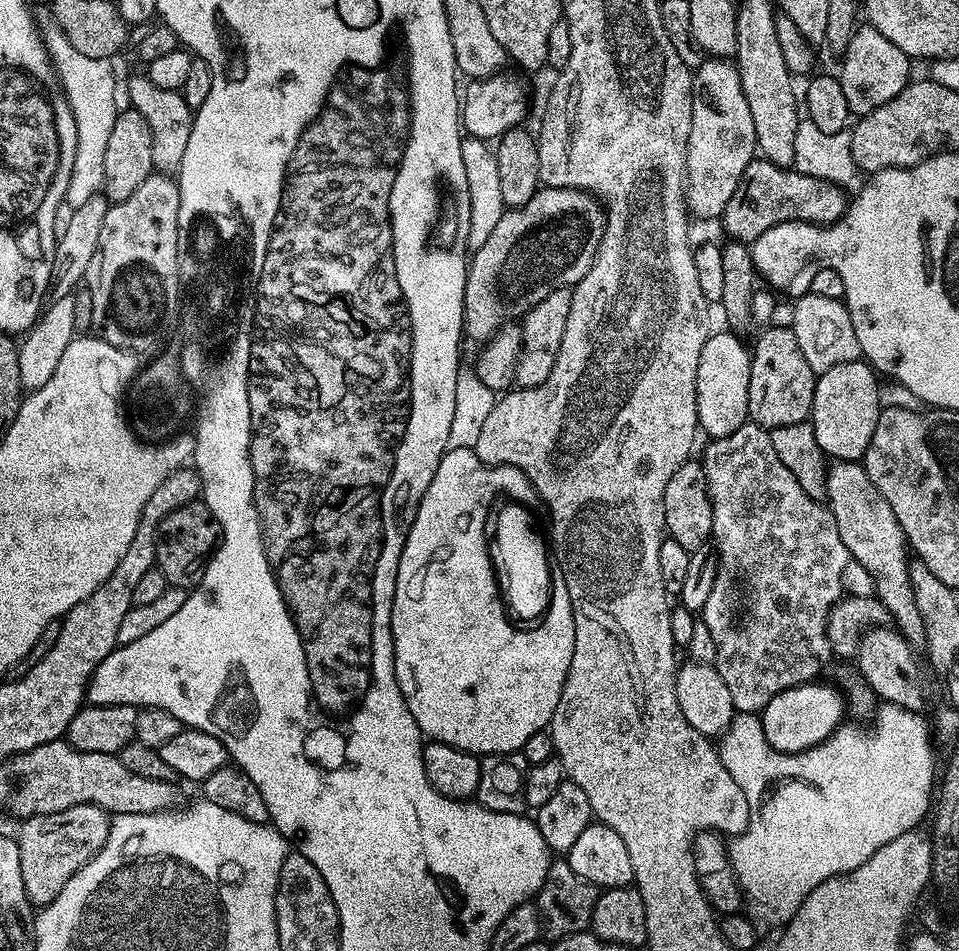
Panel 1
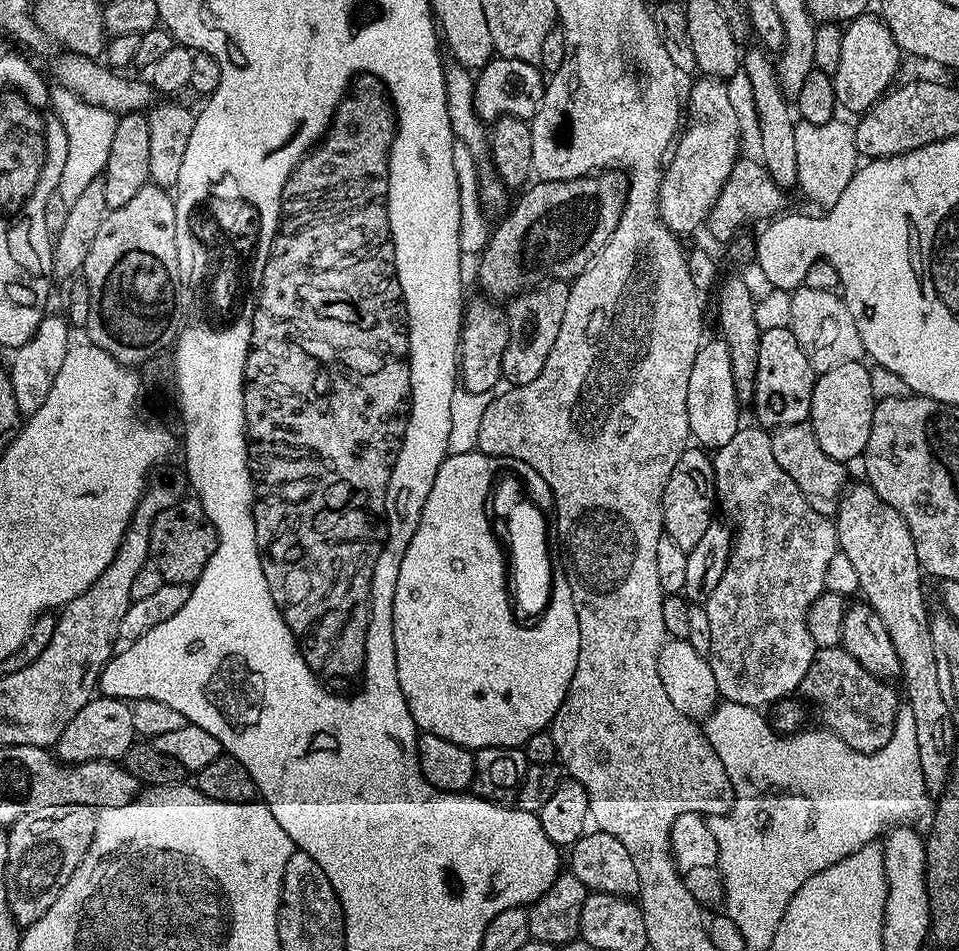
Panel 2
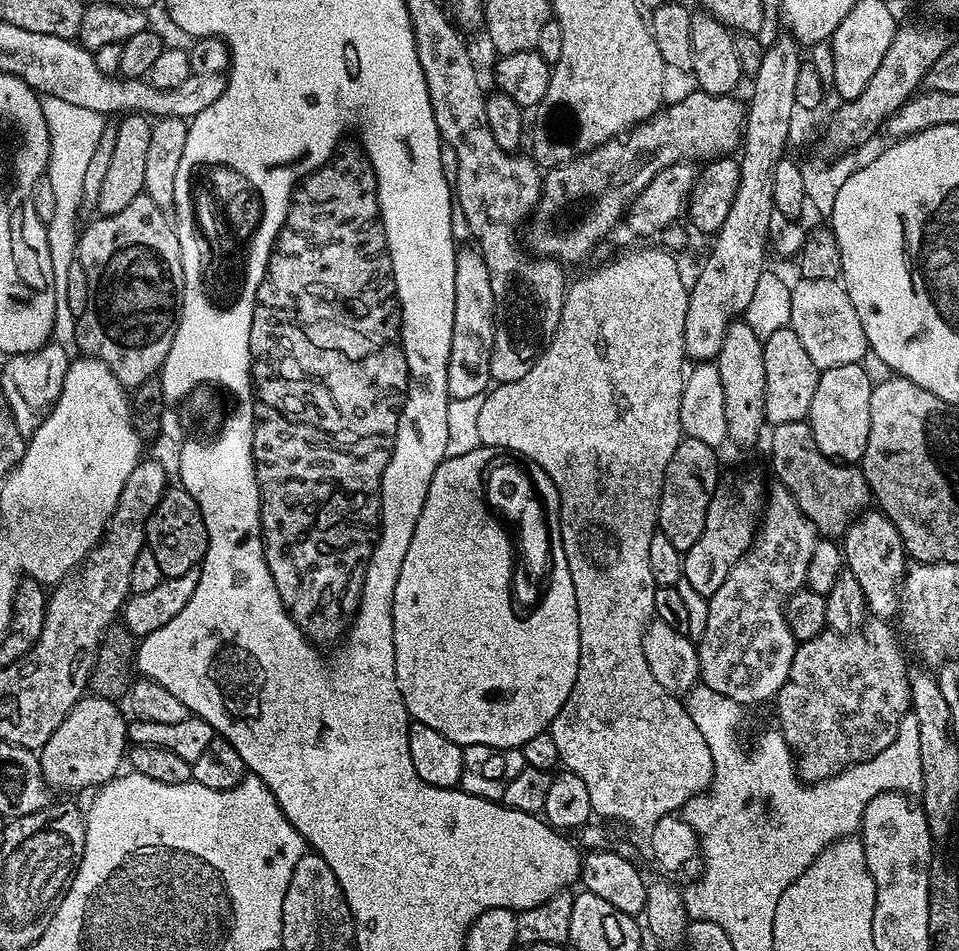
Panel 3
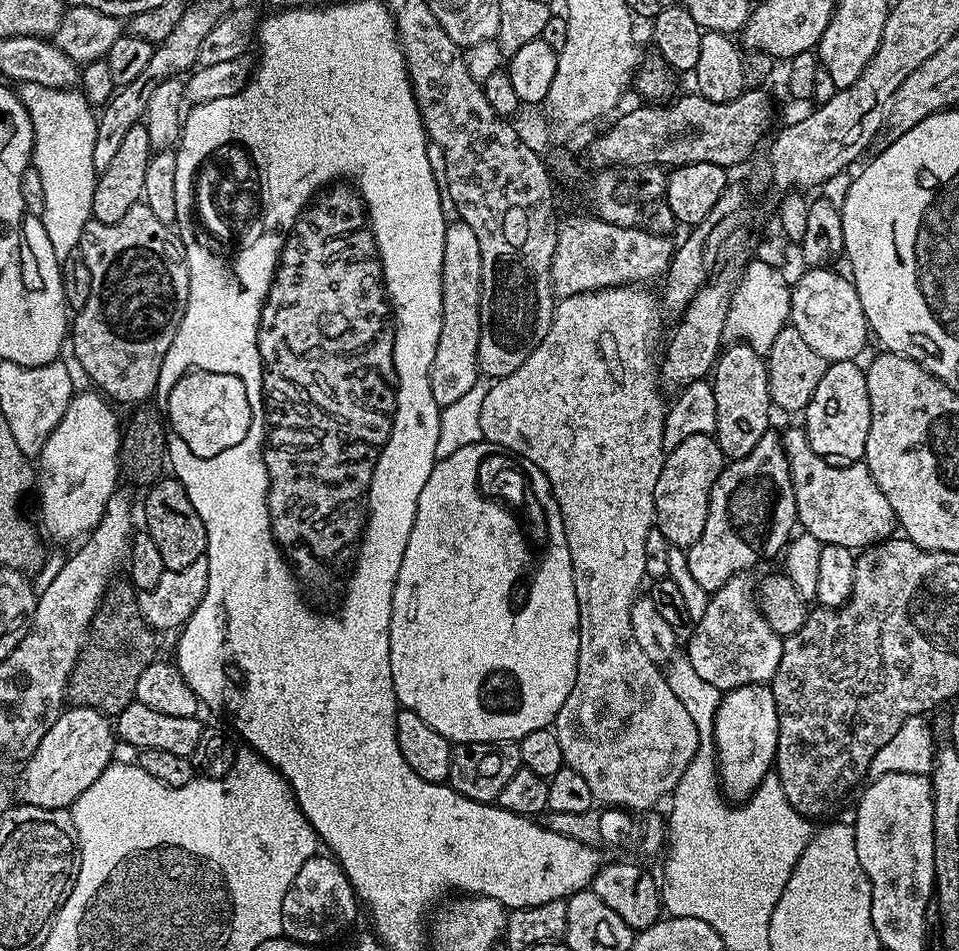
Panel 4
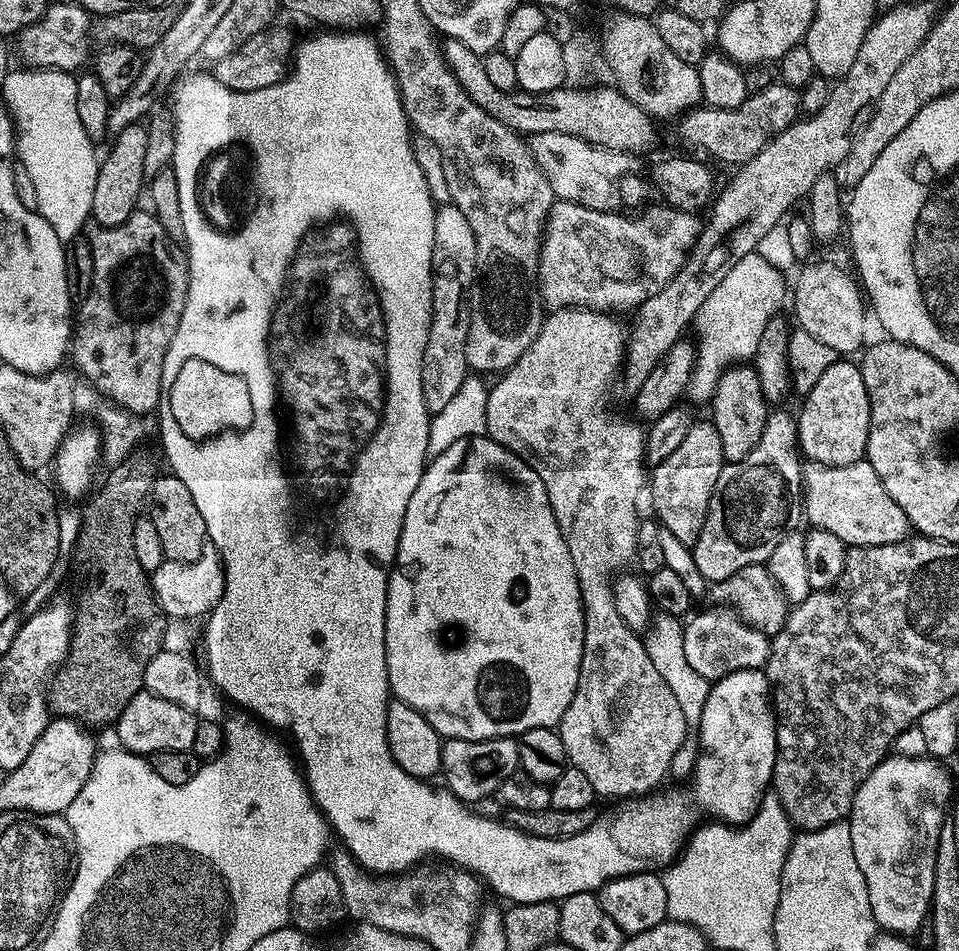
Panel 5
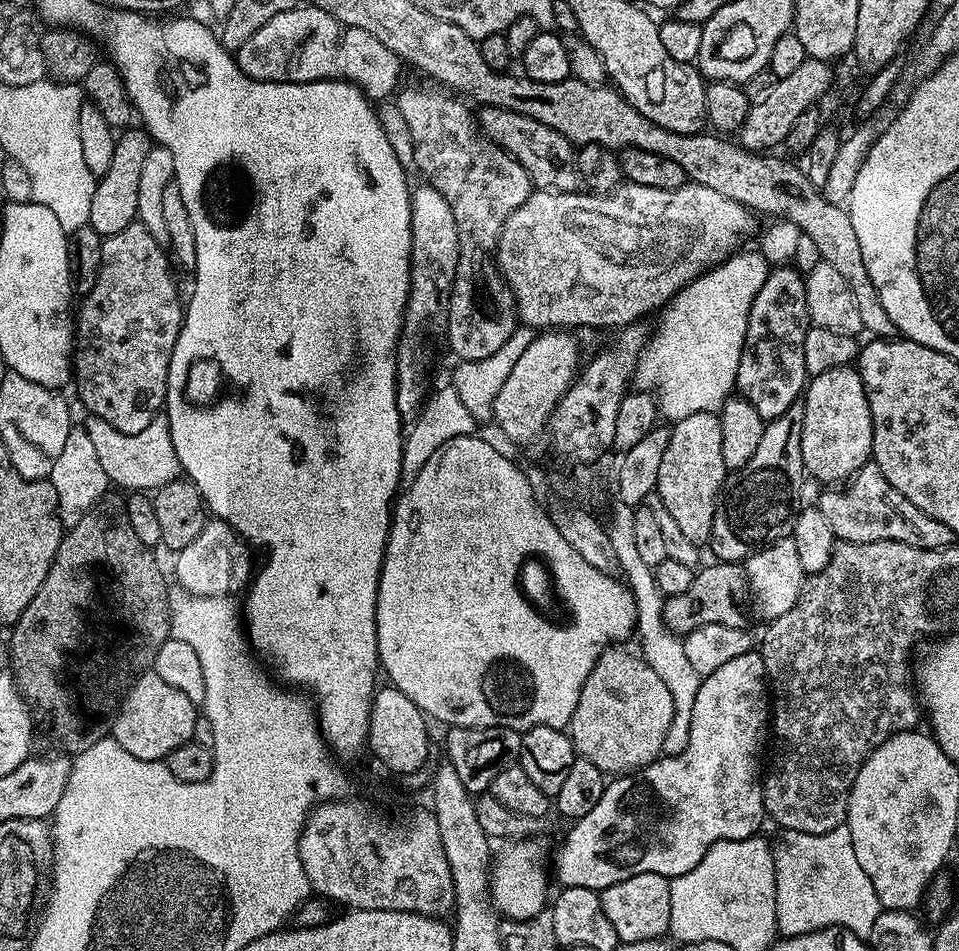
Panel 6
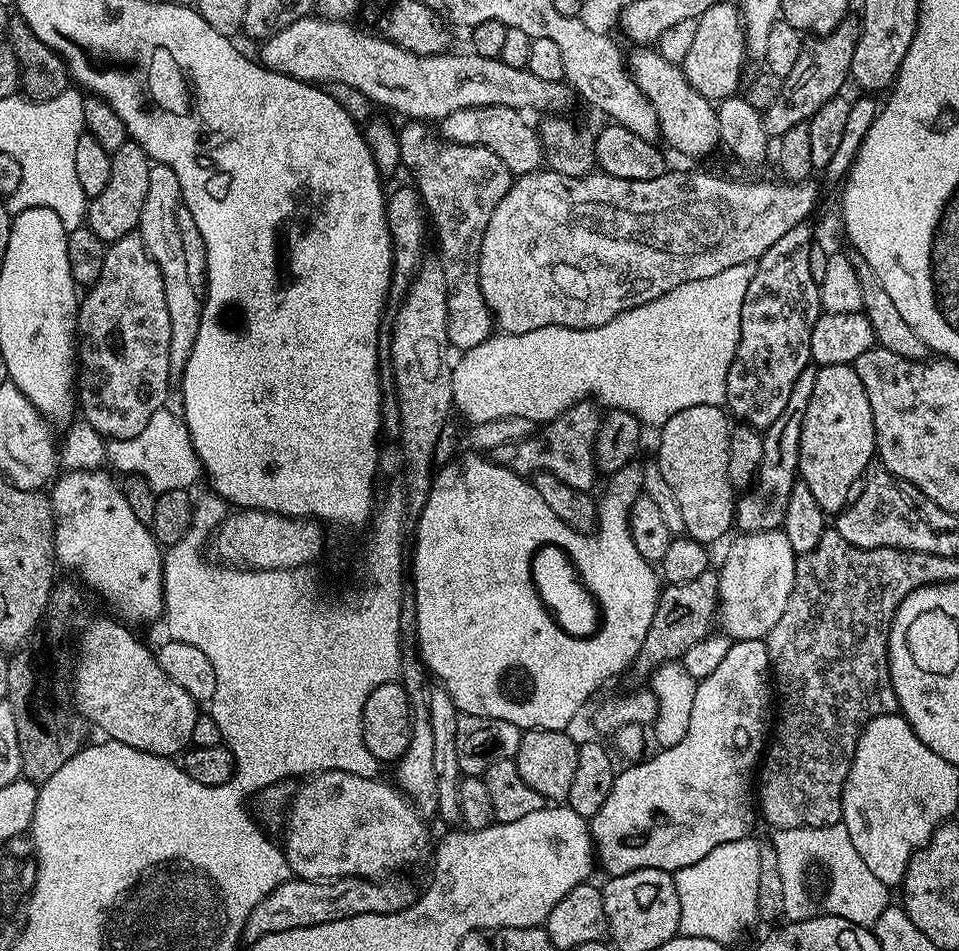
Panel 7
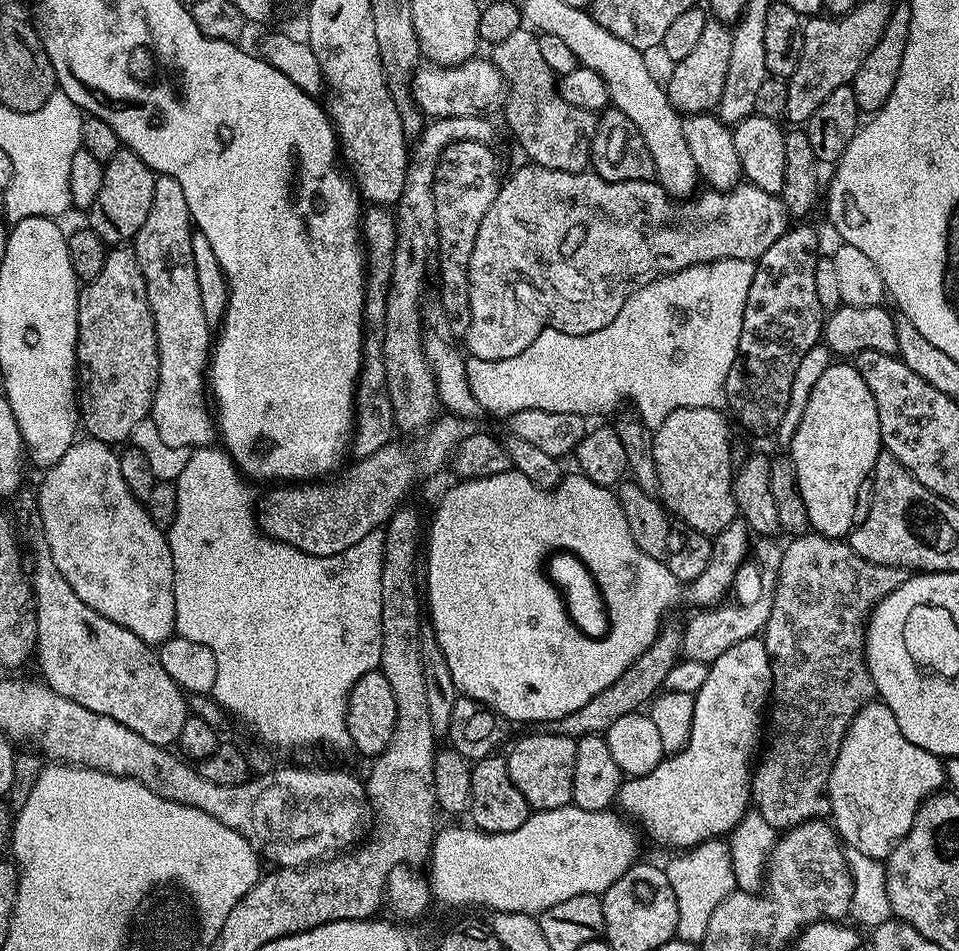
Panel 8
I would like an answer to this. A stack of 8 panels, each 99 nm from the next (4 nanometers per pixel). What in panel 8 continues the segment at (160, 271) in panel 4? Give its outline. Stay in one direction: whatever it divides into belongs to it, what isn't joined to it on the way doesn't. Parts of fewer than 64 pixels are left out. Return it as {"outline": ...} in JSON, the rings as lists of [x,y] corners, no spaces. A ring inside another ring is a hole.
{"outline":[[[128,246],[109,247],[98,278],[79,289],[76,307],[76,371],[78,373],[78,420],[89,437],[104,444],[127,441],[138,422],[150,416],[158,382],[158,346],[154,318],[144,275],[135,251]]]}

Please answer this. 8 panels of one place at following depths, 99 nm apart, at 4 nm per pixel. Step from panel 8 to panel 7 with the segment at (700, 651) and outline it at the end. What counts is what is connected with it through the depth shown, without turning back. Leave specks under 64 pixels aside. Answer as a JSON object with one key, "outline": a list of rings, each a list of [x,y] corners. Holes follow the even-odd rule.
{"outline":[[[782,530],[748,532],[737,537],[724,556],[724,565],[718,568],[718,628],[720,624],[719,631],[732,642],[764,640],[768,632],[774,630],[774,622],[782,618],[782,610],[786,610],[794,586],[798,554]]]}

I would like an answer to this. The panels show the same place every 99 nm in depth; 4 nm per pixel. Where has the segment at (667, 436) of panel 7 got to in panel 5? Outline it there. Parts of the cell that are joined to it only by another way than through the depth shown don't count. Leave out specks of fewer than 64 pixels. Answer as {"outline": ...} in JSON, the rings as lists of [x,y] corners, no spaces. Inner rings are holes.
{"outline":[[[704,418],[701,424],[692,422],[686,438],[679,443],[678,450],[651,469],[650,492],[652,488],[652,504],[656,507],[655,519],[663,528],[670,530],[670,534],[674,534],[678,542],[689,546],[698,542],[702,526],[706,522],[710,498],[718,482],[718,474],[725,471],[725,468],[722,438],[718,438],[718,430],[711,419]]]}

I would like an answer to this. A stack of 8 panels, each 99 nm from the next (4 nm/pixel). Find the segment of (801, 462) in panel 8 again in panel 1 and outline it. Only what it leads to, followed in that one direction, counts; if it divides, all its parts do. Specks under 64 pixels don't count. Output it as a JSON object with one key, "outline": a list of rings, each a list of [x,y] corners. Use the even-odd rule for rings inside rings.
{"outline":[[[863,359],[830,366],[830,370],[817,375],[810,423],[825,457],[833,461],[863,461],[870,438],[874,438],[874,426],[878,426],[882,407],[880,384],[876,379],[876,369]]]}

